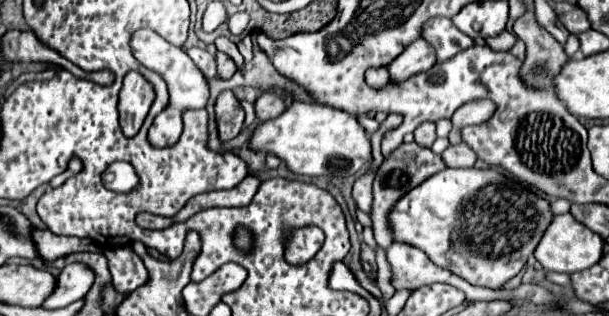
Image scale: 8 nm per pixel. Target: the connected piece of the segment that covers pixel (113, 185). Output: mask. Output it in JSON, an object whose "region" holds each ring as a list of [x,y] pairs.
{"region":[[[113,163],[109,167],[109,173],[113,173],[113,181],[109,181],[105,185],[111,191],[127,193],[133,187],[137,187],[137,183],[139,183],[139,179],[137,179],[137,175],[135,175],[135,171],[133,171],[133,167],[129,163]]]}

